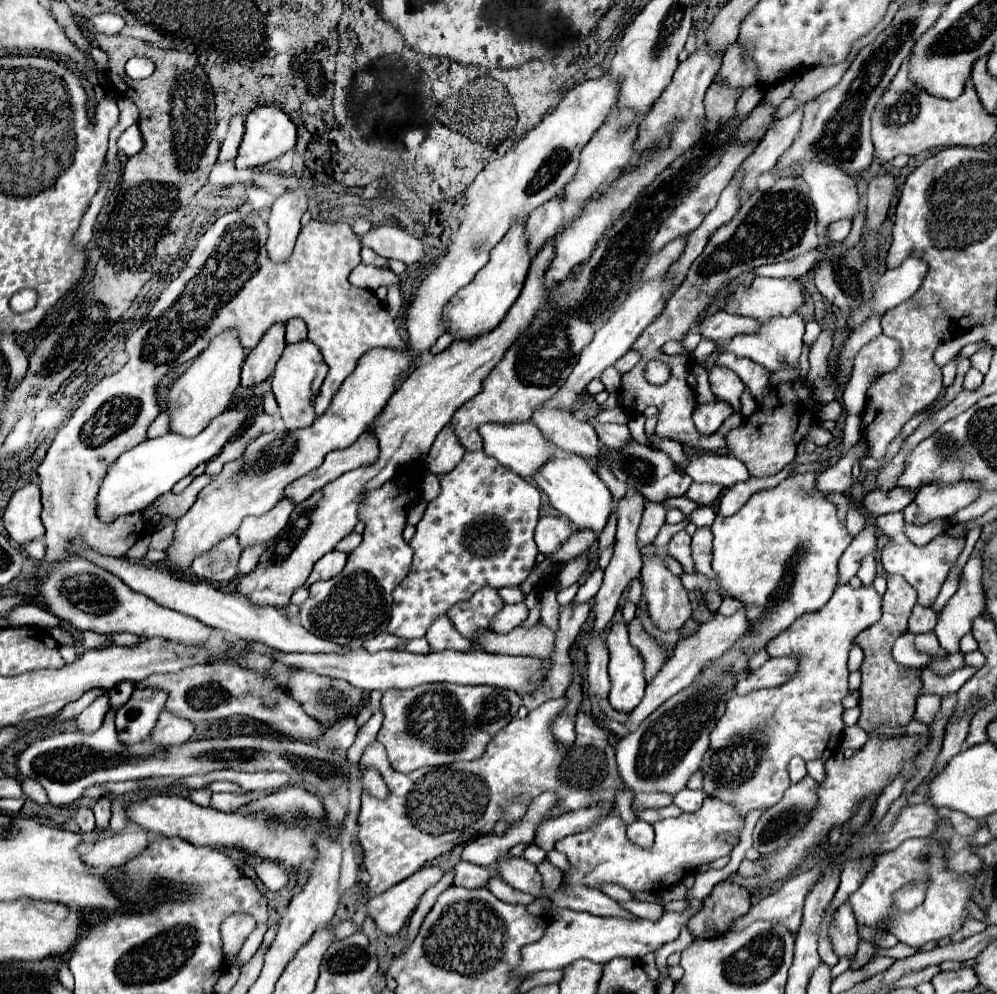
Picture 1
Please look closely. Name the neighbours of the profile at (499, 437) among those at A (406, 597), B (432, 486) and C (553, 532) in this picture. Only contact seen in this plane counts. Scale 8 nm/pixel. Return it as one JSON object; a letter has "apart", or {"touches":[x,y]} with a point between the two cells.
{"A":{"touches":[505,466]},"B":"apart","C":"apart"}

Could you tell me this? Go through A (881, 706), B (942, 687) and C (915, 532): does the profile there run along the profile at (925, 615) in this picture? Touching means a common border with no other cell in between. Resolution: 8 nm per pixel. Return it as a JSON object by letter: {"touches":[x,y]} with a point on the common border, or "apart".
{"A":{"touches":[909,616]},"B":"apart","C":"apart"}

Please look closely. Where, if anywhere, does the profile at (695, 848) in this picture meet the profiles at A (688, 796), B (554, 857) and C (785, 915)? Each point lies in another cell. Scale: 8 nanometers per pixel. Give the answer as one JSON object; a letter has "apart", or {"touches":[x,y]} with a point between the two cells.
{"A":{"touches":[695,810]},"B":{"touches":[566,859]},"C":"apart"}

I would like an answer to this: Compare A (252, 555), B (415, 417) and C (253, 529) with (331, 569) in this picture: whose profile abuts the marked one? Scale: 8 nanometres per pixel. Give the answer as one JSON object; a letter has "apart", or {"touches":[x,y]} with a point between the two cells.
{"A":"apart","B":{"touches":[316,561]},"C":"apart"}

